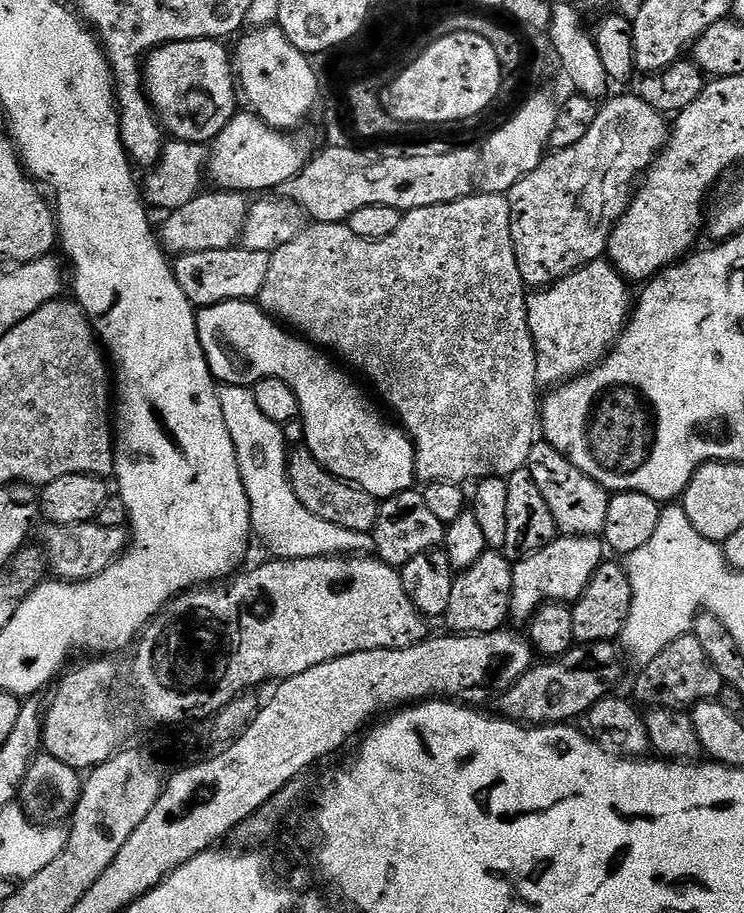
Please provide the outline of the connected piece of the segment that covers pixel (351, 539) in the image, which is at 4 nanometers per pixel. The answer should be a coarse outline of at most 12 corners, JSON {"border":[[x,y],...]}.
{"border":[[251,387],[219,389],[252,507],[281,560],[368,554],[373,537],[306,510],[285,429]]}

